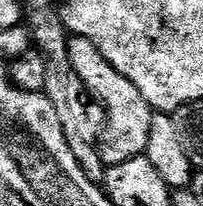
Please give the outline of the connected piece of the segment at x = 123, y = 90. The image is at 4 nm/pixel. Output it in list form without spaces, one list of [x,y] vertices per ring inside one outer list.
[[[74,37],[69,43],[68,52],[77,77],[81,78],[85,90],[91,99],[103,108],[106,116],[106,125],[101,133],[103,144],[101,142],[98,145],[100,158],[110,166],[124,164],[144,155],[149,144],[149,126],[153,109],[149,102],[145,102],[145,98],[141,98],[141,90],[137,90],[137,86],[133,86],[133,82],[125,78],[125,74],[117,74],[117,70],[113,70],[113,66],[105,62],[101,50],[97,50],[97,46],[89,42],[89,38]]]

